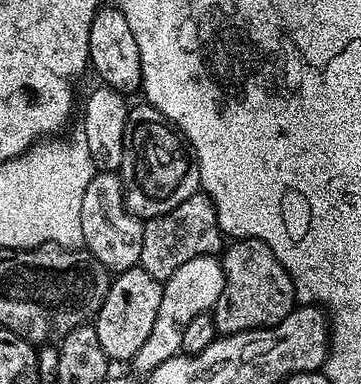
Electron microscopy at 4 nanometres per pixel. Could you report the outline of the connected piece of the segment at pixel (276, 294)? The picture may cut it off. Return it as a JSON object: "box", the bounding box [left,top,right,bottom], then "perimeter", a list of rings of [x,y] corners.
{"box":[212,238,296,332],"perimeter":[[[238,238],[231,244],[234,245],[231,248],[229,245],[220,256],[226,281],[212,309],[216,332],[251,332],[253,328],[271,328],[279,324],[296,307],[294,283],[288,270],[284,270],[264,242]]]}

